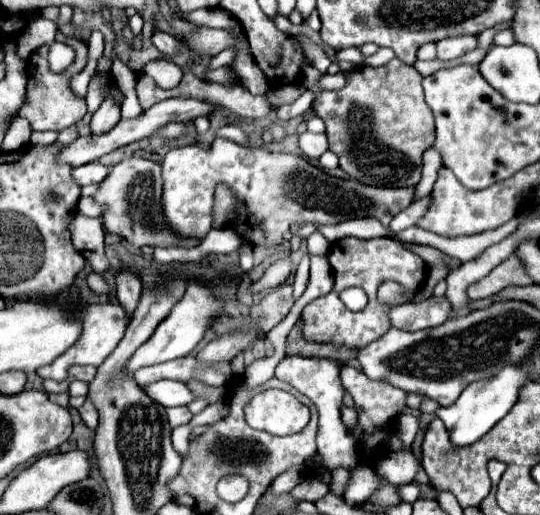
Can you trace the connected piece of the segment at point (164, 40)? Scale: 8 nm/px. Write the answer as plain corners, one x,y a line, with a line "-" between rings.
156,31
152,35
152,43
164,55
176,55
176,53
180,53
180,41
176,41
176,37
172,37
172,35
164,33
164,31

